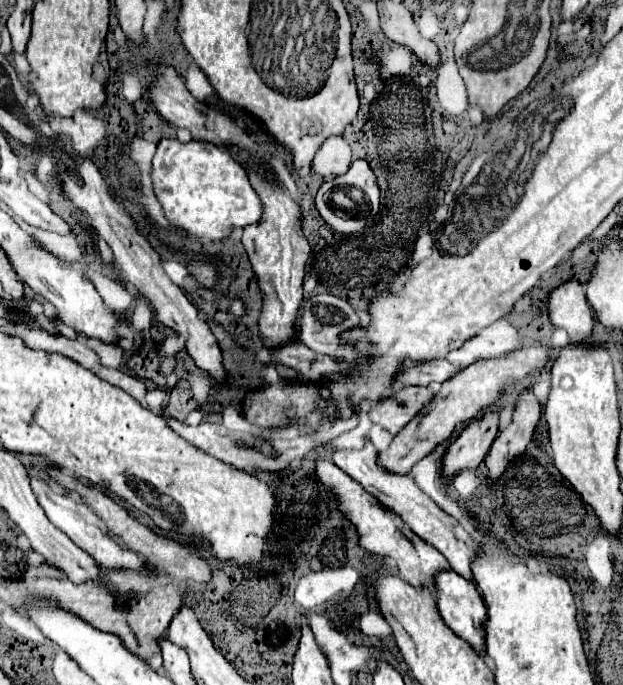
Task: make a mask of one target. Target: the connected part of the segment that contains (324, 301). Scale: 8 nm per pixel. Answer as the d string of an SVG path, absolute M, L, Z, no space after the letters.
M322 293L322 295L312 295L306 299L306 305L302 305L302 311L300 311L300 329L298 329L298 339L300 343L304 343L308 349L316 351L316 353L322 353L322 355L328 355L332 359L340 359L344 357L346 361L354 363L354 361L364 361L362 357L364 355L358 355L354 353L354 349L342 341L338 341L338 335L346 329L352 329L360 325L360 319L356 317L354 309L340 297L336 295L330 295L330 293Z

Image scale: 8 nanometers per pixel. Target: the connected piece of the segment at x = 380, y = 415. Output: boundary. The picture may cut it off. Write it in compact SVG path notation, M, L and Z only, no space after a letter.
M404 387L390 399L384 399L370 407L368 417L396 435L416 417L416 411L420 411L420 407L424 407L432 395L436 393L428 387Z

